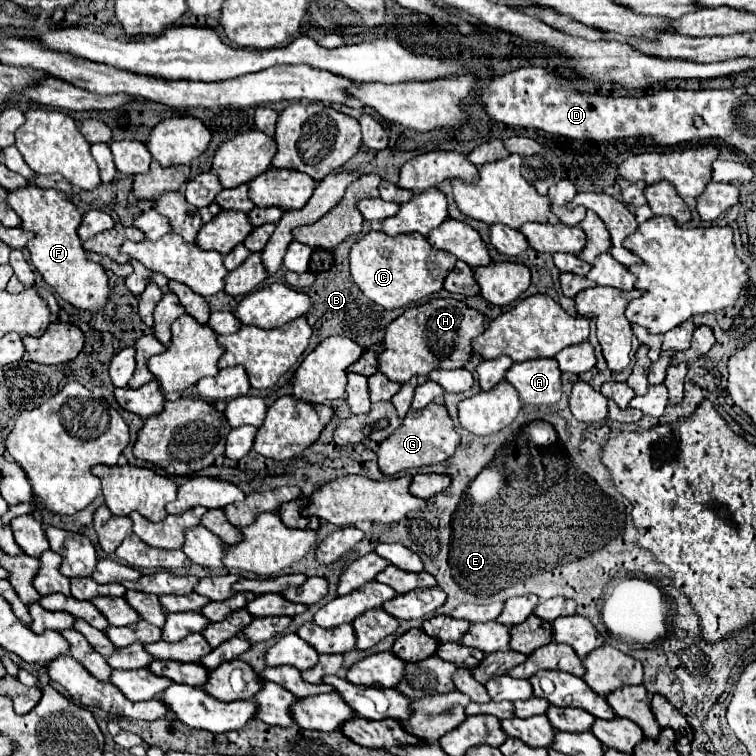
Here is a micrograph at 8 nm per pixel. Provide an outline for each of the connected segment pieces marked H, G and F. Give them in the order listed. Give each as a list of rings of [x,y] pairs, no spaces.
[[[454,297],[450,299],[432,299],[424,305],[406,309],[398,319],[388,325],[384,347],[372,345],[364,351],[364,355],[348,367],[352,373],[360,373],[370,377],[378,373],[378,355],[380,355],[380,373],[384,373],[390,381],[406,383],[414,375],[428,375],[434,369],[460,369],[472,357],[472,337],[478,337],[486,331],[486,315],[478,309],[468,307],[464,301]]]
[[[426,379],[424,383],[420,383],[416,387],[412,411],[404,417],[402,425],[388,439],[384,439],[378,447],[378,465],[384,475],[396,475],[410,467],[424,467],[424,465],[440,463],[454,455],[456,447],[460,445],[460,435],[456,433],[452,417],[448,415],[446,407],[432,403],[442,393],[444,393],[444,389],[430,379]]]
[[[36,185],[10,191],[8,203],[22,219],[22,229],[34,233],[34,239],[28,243],[28,249],[32,263],[40,271],[44,281],[76,309],[96,313],[104,311],[110,303],[108,275],[98,263],[86,259],[86,251],[82,249],[82,241],[76,233],[82,223],[82,215],[78,213],[78,209],[56,189],[40,189]]]

